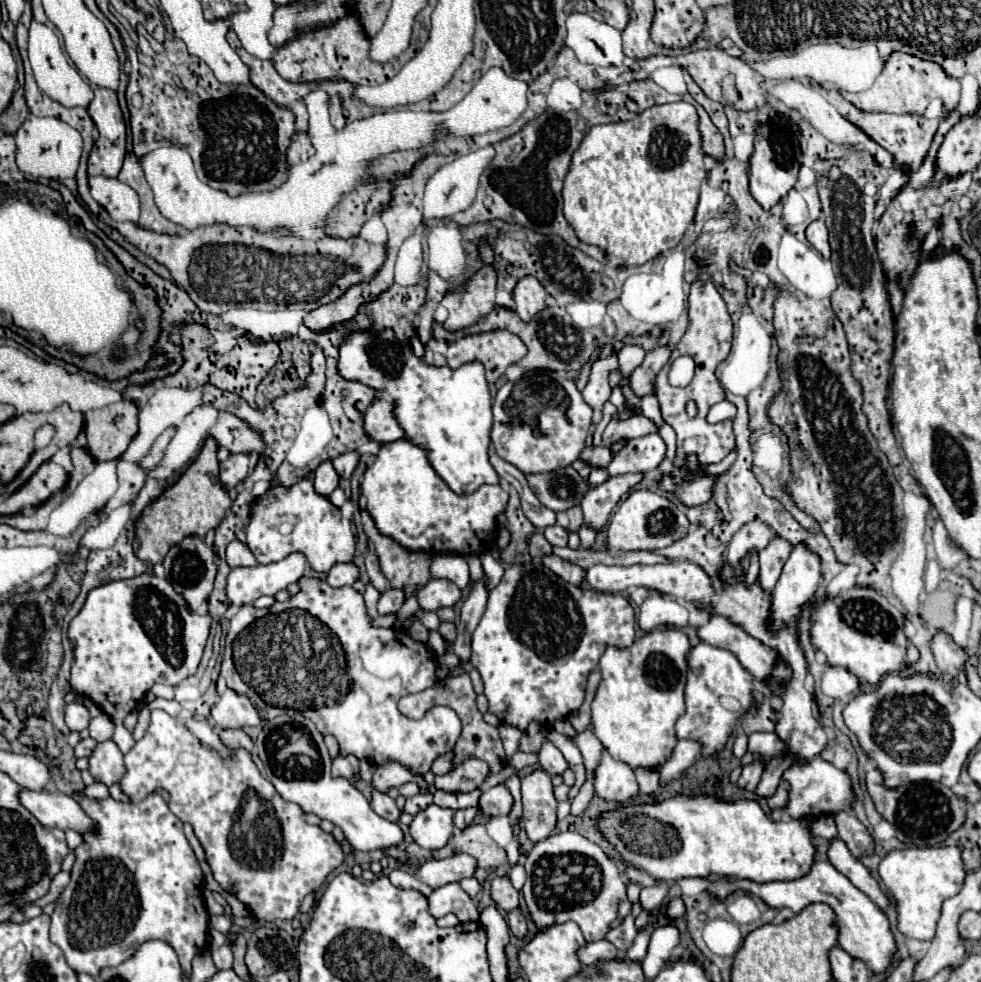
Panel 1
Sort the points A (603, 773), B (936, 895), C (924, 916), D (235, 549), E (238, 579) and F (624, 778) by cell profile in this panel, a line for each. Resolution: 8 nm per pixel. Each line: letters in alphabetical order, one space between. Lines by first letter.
A F
B C
D
E

